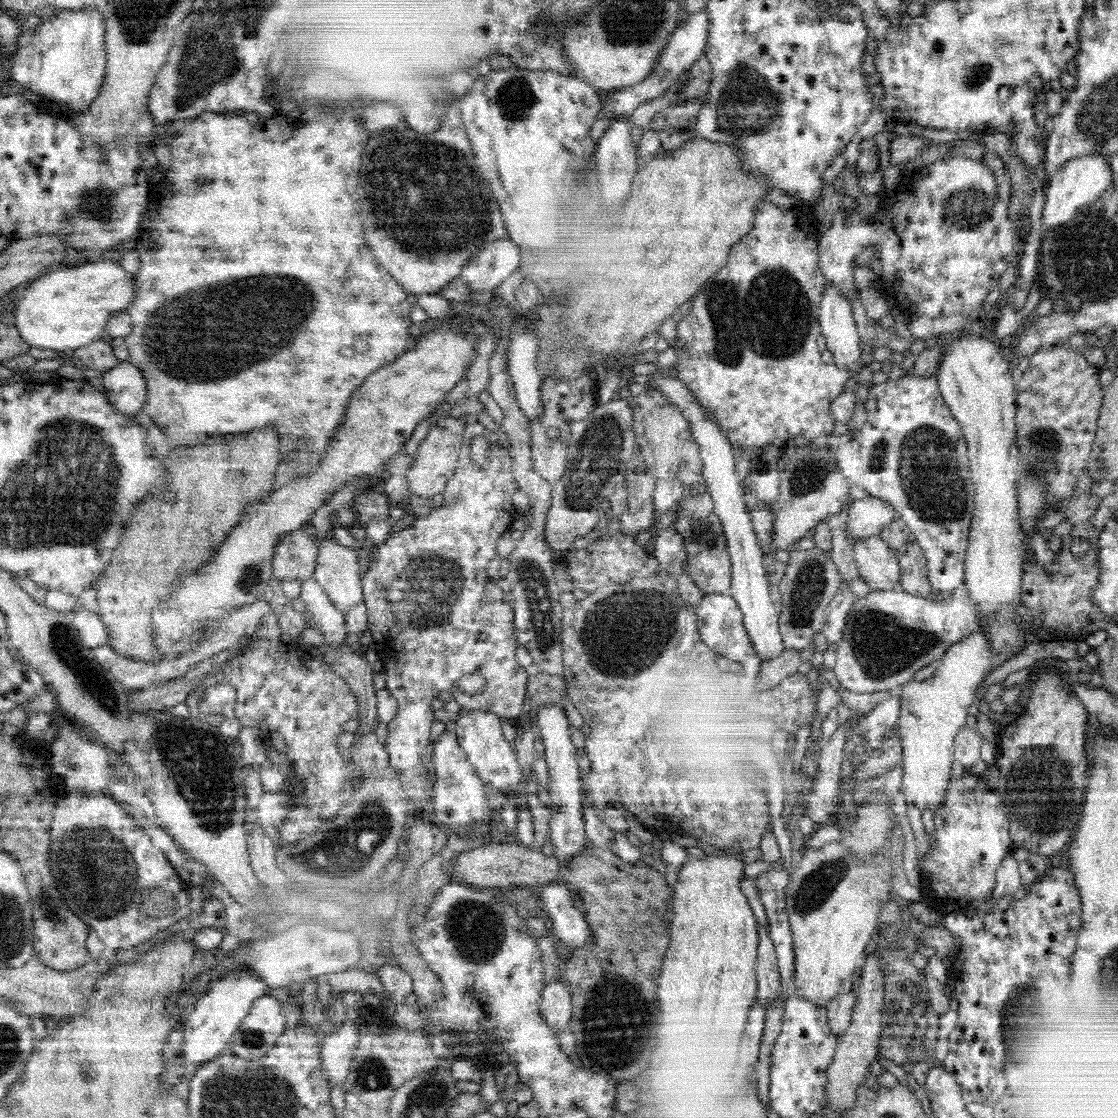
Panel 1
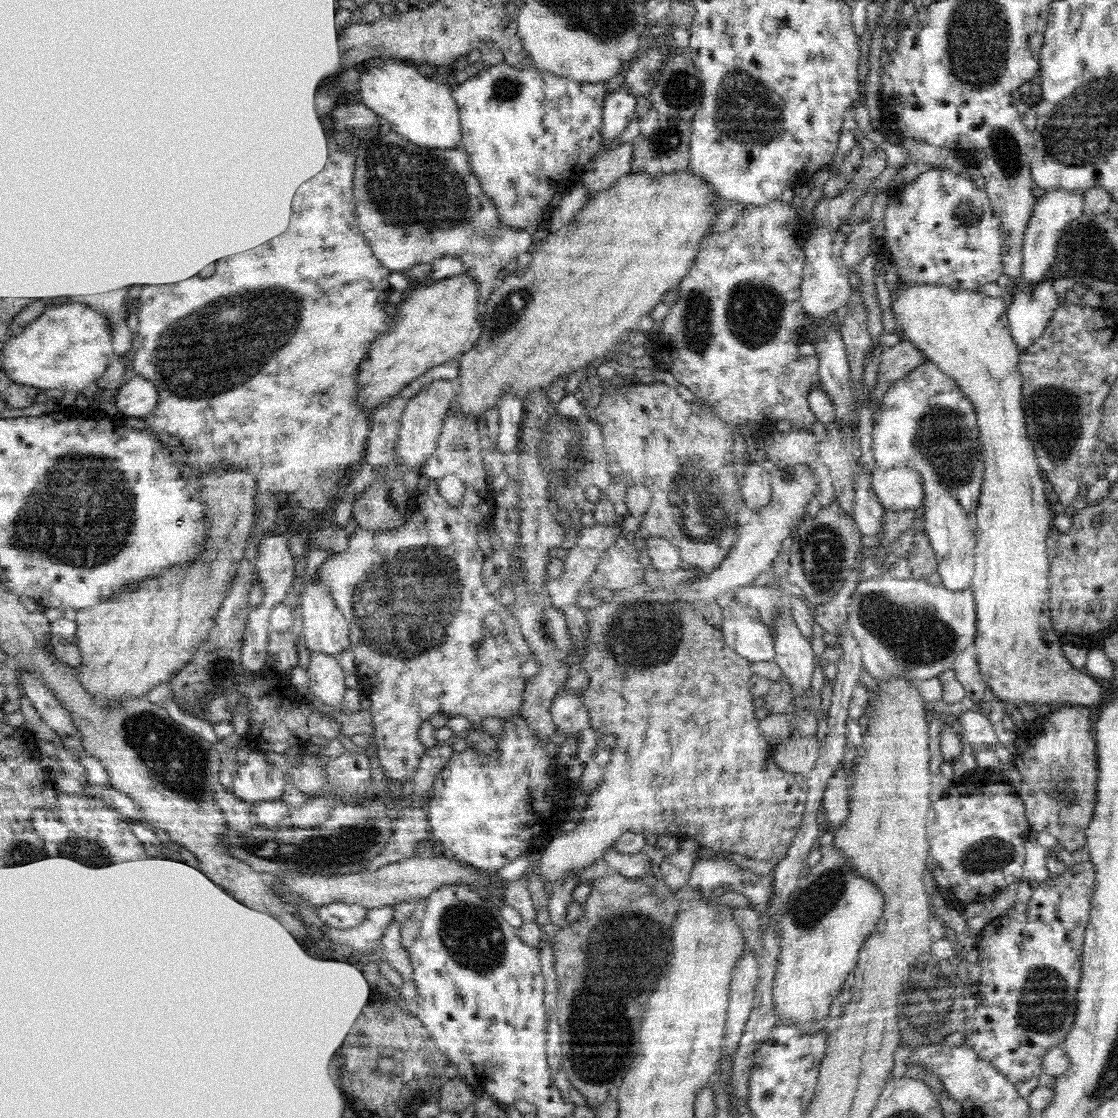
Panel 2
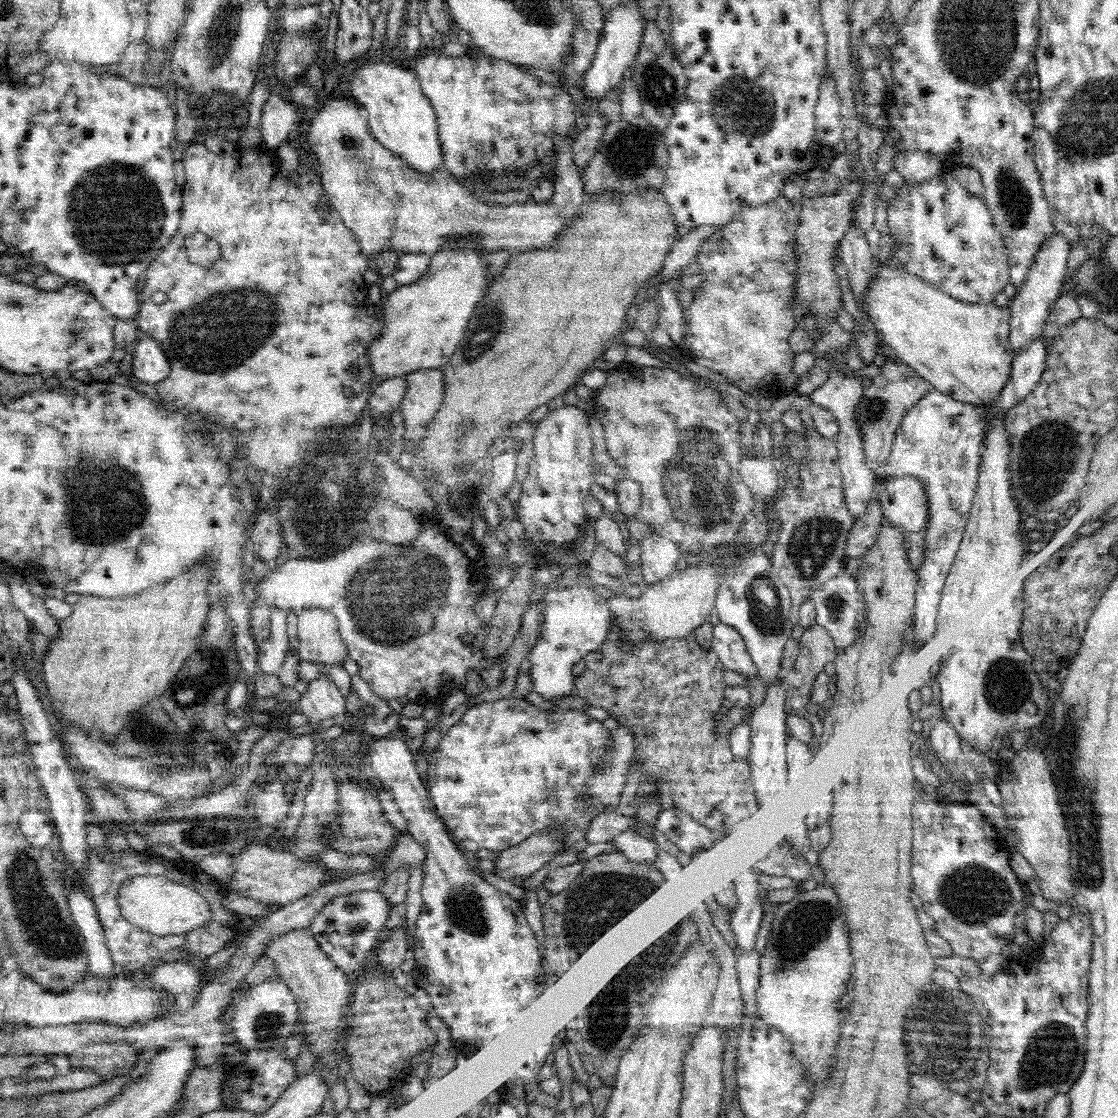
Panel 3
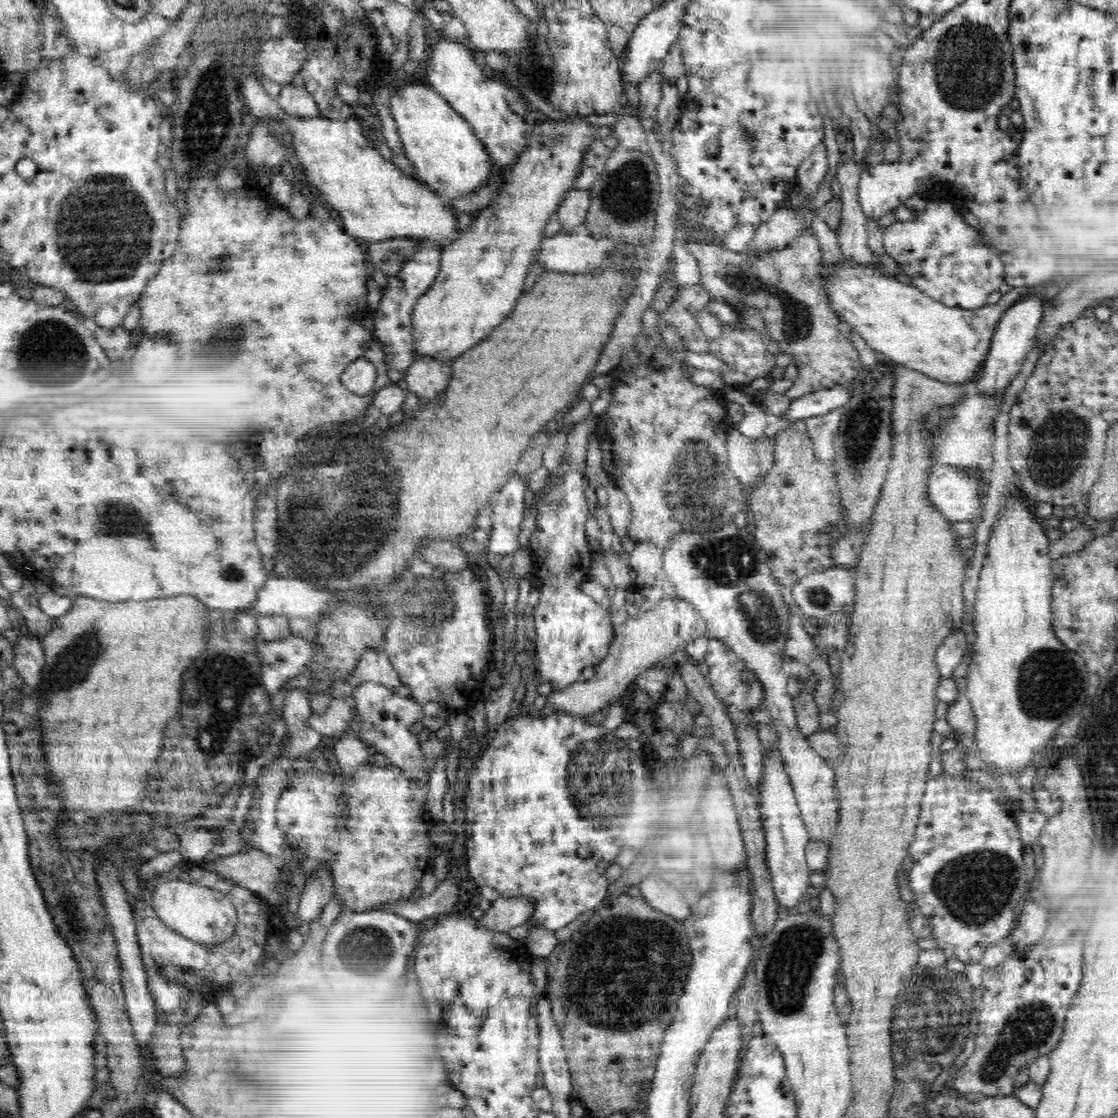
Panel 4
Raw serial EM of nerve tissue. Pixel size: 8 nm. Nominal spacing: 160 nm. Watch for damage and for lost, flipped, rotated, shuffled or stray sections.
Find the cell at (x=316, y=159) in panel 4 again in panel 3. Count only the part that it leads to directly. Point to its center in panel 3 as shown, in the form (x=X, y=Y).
(x=385, y=202)

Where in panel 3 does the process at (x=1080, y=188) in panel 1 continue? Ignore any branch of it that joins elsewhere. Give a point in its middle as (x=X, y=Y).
(x=1028, y=313)

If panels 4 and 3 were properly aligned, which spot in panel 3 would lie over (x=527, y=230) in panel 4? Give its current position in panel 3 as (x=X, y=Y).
(x=513, y=217)

